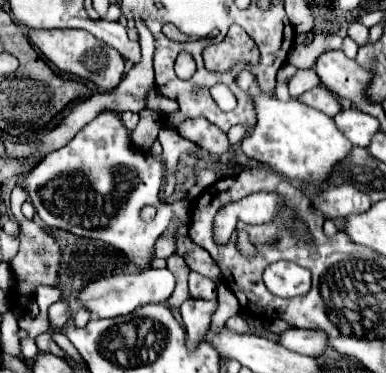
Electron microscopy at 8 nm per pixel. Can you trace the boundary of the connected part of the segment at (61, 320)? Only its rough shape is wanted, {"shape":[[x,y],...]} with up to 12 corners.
{"shape":[[69,304],[49,306],[49,320],[59,328],[69,320]]}

